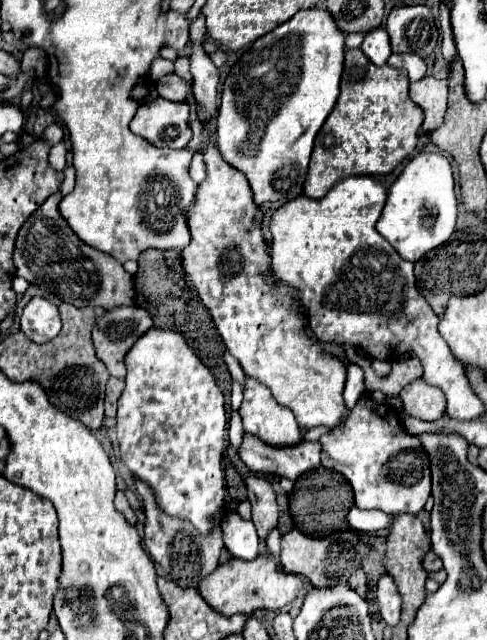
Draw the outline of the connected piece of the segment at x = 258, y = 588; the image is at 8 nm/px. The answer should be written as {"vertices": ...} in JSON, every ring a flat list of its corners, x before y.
{"vertices":[[257,556,255,560,239,560,229,558,227,562,219,564,209,576,205,576,199,582,201,596,213,606,213,610,233,616,233,614,253,614,259,608,265,610,283,610,287,604,291,604,299,590,303,588,303,580,297,574,285,572,277,562,273,562,269,556]]}

